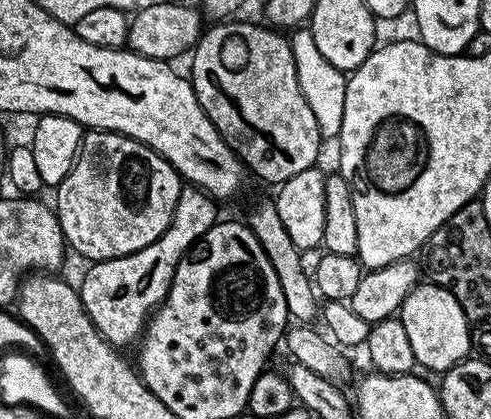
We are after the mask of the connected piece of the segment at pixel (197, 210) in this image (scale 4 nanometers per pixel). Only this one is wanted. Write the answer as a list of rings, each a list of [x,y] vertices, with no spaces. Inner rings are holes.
[[[183,186],[172,222],[156,242],[127,256],[95,260],[89,265],[90,269],[83,274],[82,284],[80,283],[82,305],[98,327],[98,333],[108,343],[115,346],[133,345],[141,337],[147,320],[168,294],[176,266],[190,247],[201,236],[208,234],[213,224],[219,223],[220,215],[218,216],[218,208],[214,204],[217,204],[215,197],[207,196],[201,188]]]

